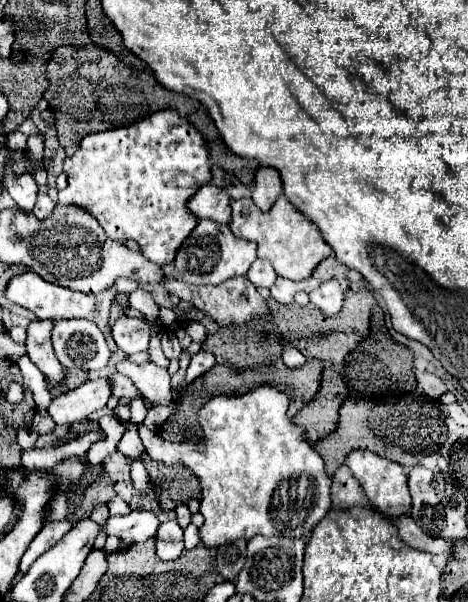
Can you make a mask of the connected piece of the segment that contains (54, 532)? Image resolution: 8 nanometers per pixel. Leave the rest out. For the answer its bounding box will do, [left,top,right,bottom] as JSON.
[20,520,72,574]

